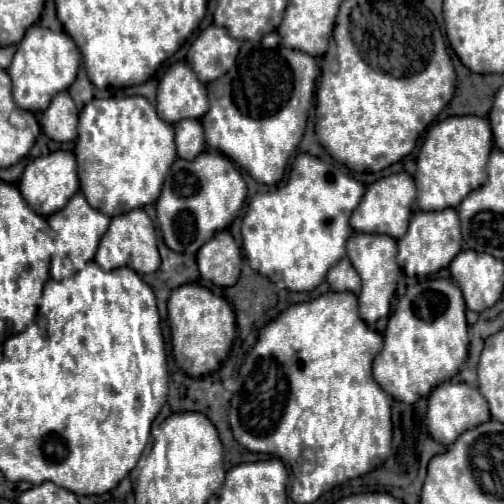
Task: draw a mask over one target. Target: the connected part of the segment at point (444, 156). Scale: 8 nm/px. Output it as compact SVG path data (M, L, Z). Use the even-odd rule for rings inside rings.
M449 116L427 130L417 156L417 206L421 210L457 208L461 200L487 182L487 156L493 148L491 126L479 116Z

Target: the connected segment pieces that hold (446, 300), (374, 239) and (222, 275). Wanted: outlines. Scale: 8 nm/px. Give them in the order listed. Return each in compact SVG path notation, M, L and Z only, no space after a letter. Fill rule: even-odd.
M427 278L409 286L397 300L385 330L385 346L375 356L373 378L395 400L415 404L429 392L453 378L467 360L469 330L465 300L459 286L447 278Z
M353 234L347 240L347 256L363 284L359 292L359 314L369 326L373 326L379 318L385 318L391 308L391 296L395 294L397 278L401 276L401 268L395 260L395 244L395 238L379 234Z
M227 230L217 232L197 252L201 278L215 286L233 286L241 272L241 250Z

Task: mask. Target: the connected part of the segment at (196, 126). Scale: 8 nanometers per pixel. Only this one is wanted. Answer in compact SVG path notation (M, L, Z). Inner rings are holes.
M181 120L175 124L175 146L177 154L185 160L193 160L205 148L203 126L199 120Z

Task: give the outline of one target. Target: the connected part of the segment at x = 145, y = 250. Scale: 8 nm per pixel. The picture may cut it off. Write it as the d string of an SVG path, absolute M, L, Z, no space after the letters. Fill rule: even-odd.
M131 210L119 216L111 218L111 224L107 228L107 232L103 234L97 254L95 254L95 262L103 268L103 270L113 270L113 268L121 268L121 266L129 266L139 274L151 274L159 268L159 252L157 252L157 240L155 240L155 228L149 220L149 216L145 214L145 210Z

